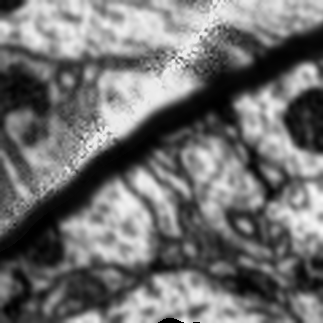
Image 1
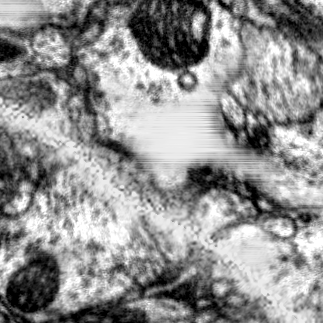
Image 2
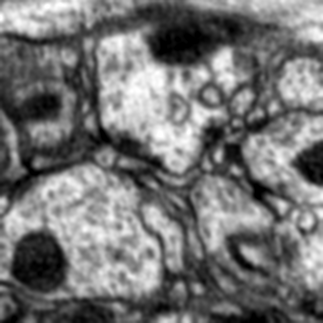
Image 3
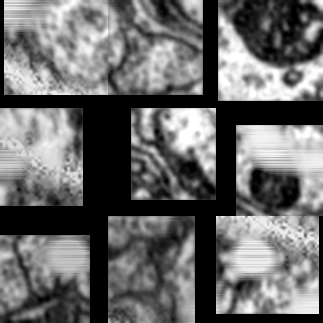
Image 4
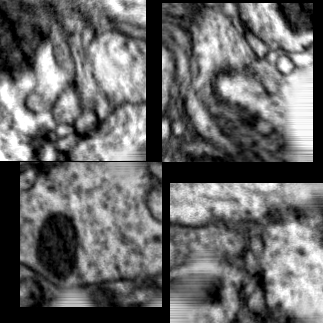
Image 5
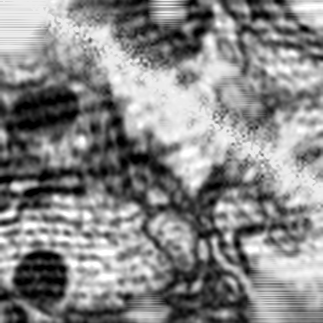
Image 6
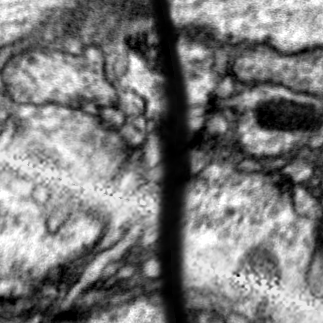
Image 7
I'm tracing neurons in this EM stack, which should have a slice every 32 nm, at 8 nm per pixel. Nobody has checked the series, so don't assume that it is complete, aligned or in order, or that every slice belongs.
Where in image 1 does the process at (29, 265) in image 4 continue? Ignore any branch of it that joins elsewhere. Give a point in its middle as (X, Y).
(165, 203)

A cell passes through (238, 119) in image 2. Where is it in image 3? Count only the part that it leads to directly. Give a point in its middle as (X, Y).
(243, 103)

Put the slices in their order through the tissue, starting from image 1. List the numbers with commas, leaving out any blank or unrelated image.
1, 3, 5, 7, 6, 4, 2

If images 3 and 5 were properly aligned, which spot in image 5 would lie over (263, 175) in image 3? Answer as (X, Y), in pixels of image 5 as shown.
(249, 15)

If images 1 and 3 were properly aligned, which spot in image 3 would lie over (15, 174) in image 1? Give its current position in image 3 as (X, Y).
(16, 144)

